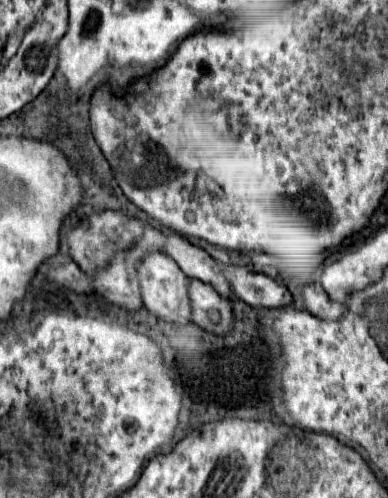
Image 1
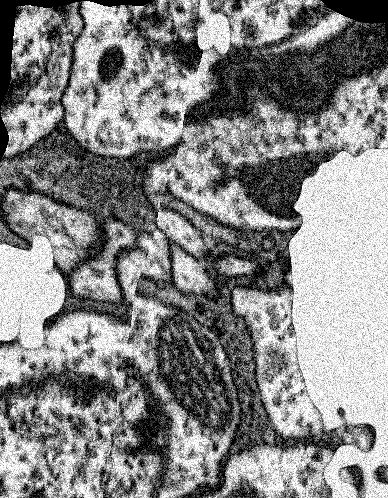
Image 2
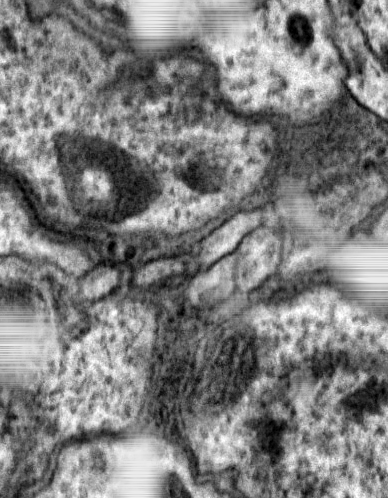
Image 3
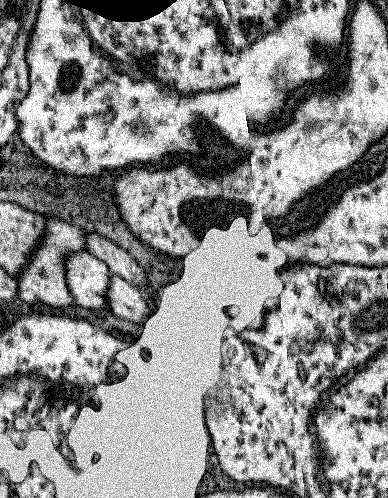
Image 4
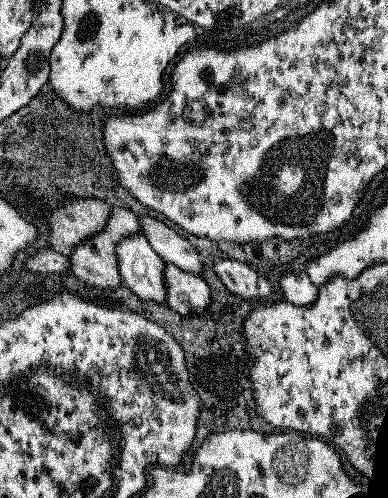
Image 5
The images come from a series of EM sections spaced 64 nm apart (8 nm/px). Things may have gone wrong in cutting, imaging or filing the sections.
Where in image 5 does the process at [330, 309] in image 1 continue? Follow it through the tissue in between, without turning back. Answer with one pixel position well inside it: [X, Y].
[296, 286]

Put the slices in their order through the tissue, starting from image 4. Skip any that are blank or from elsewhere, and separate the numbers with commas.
4, 2, 3, 5, 1

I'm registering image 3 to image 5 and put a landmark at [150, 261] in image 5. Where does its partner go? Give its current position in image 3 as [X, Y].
[237, 261]

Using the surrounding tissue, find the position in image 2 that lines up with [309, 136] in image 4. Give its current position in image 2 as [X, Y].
[360, 128]

